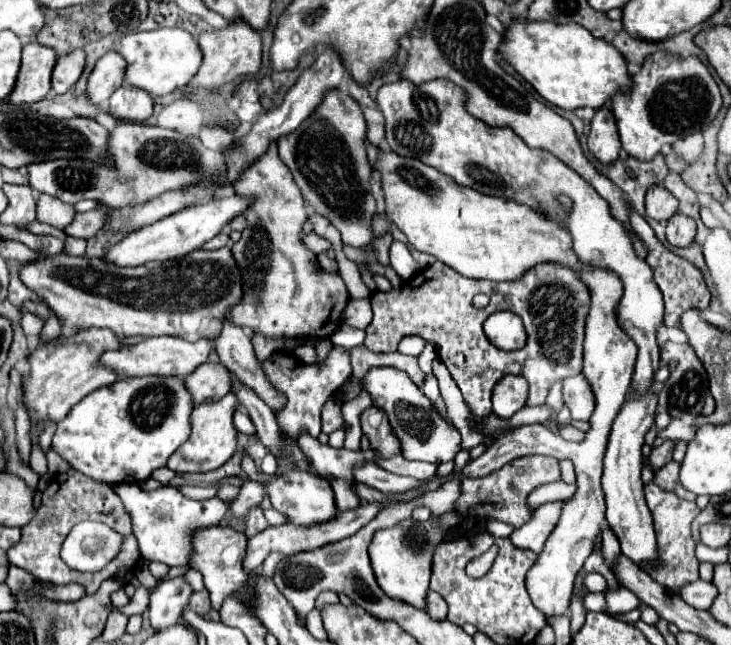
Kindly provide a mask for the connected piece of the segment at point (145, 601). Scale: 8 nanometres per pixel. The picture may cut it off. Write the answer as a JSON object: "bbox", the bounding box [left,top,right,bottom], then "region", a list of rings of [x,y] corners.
{"bbox":[113,576,150,617],"region":[[[134,576],[131,578],[128,583],[132,584],[135,587],[135,595],[132,597],[131,601],[120,608],[113,606],[113,609],[120,610],[120,612],[126,614],[128,617],[136,614],[143,614],[144,611],[149,606],[149,596],[150,593],[144,586],[140,584],[138,579]]]}

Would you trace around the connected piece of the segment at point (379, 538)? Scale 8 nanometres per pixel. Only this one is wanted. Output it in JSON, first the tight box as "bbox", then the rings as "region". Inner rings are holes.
{"bbox":[368,512,472,610],"region":[[[446,512],[446,514],[440,514],[438,518],[430,518],[424,522],[404,518],[396,526],[376,530],[368,544],[368,554],[370,554],[372,568],[380,588],[388,596],[402,598],[404,602],[410,602],[412,606],[418,606],[424,610],[426,590],[430,584],[430,574],[432,574],[430,562],[438,542],[444,542],[444,538],[454,538],[456,534],[462,534],[462,530],[466,530],[468,526],[460,526],[460,524],[470,524],[470,522],[472,520],[468,518],[454,516],[454,512]]]}

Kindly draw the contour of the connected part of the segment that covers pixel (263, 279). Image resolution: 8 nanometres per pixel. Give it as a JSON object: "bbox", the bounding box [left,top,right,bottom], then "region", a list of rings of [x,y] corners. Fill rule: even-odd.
{"bbox":[230,143,350,336],"region":[[[277,143],[270,145],[262,162],[242,174],[242,182],[234,190],[238,194],[254,194],[258,202],[246,210],[248,228],[232,246],[232,256],[242,274],[242,300],[230,310],[232,322],[264,336],[322,336],[330,314],[338,310],[338,302],[342,318],[350,294],[342,278],[320,268],[316,254],[302,244],[302,224],[308,218],[306,202],[278,156]]]}

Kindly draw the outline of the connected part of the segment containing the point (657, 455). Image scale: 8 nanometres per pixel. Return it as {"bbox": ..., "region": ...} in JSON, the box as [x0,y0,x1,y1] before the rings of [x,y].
{"bbox":[650,440,674,470],"region":[[[664,440],[664,444],[660,444],[658,448],[652,448],[650,452],[650,464],[652,470],[658,470],[658,466],[664,466],[672,460],[672,452],[674,452],[674,442],[672,440]]]}

